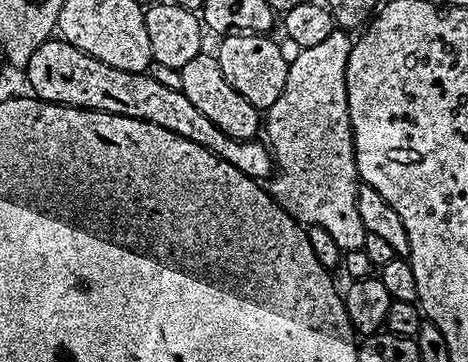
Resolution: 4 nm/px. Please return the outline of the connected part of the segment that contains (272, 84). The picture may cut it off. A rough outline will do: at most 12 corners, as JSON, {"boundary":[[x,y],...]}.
{"boundary":[[258,32],[219,41],[226,82],[267,110],[286,86],[289,57]]}

